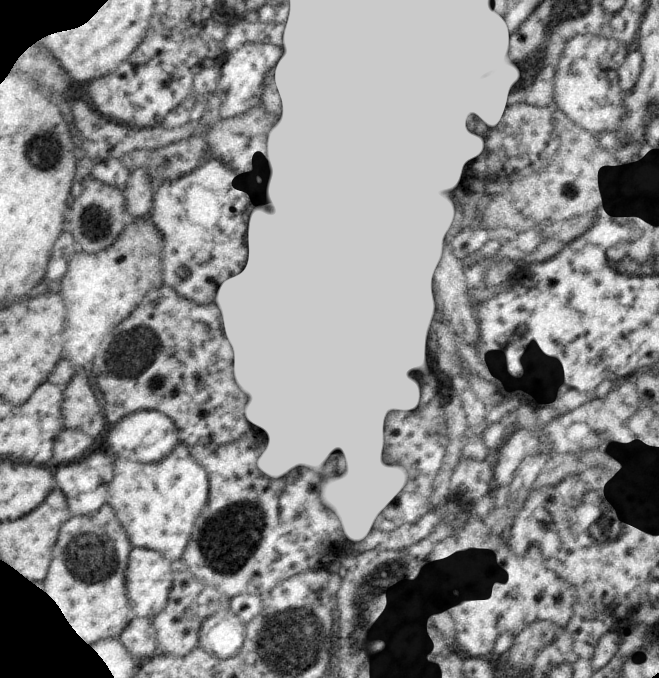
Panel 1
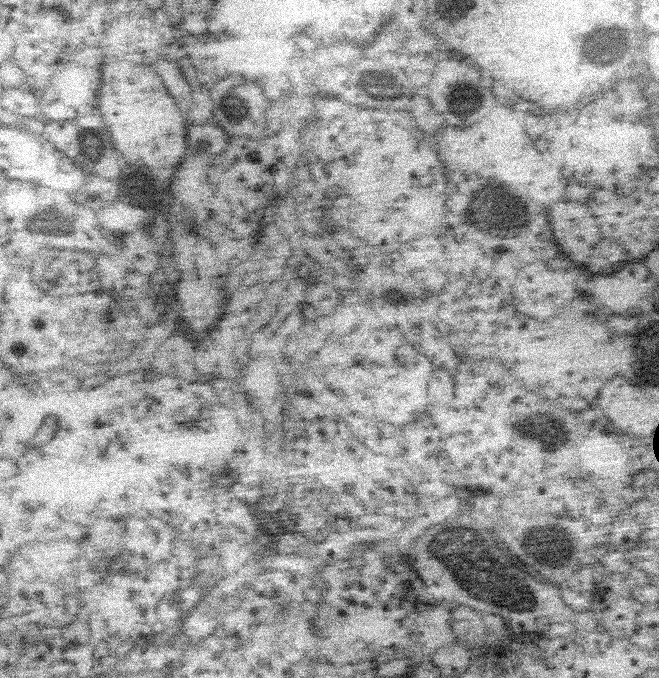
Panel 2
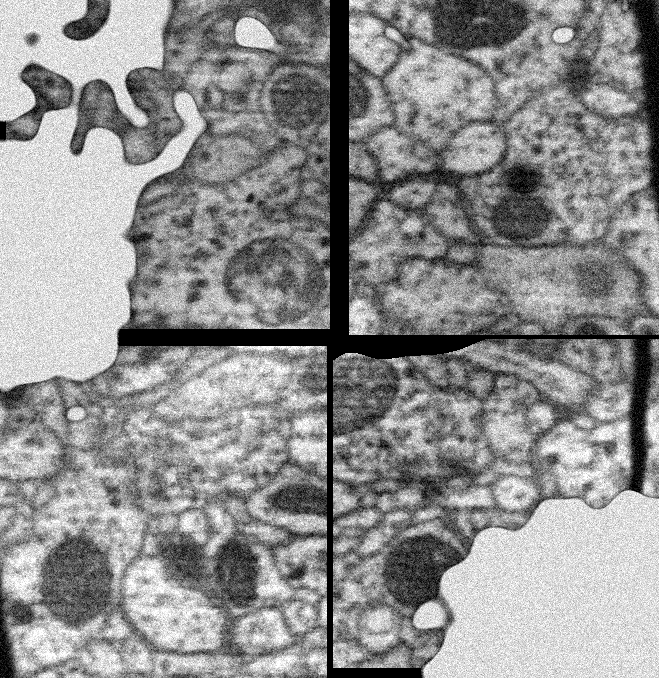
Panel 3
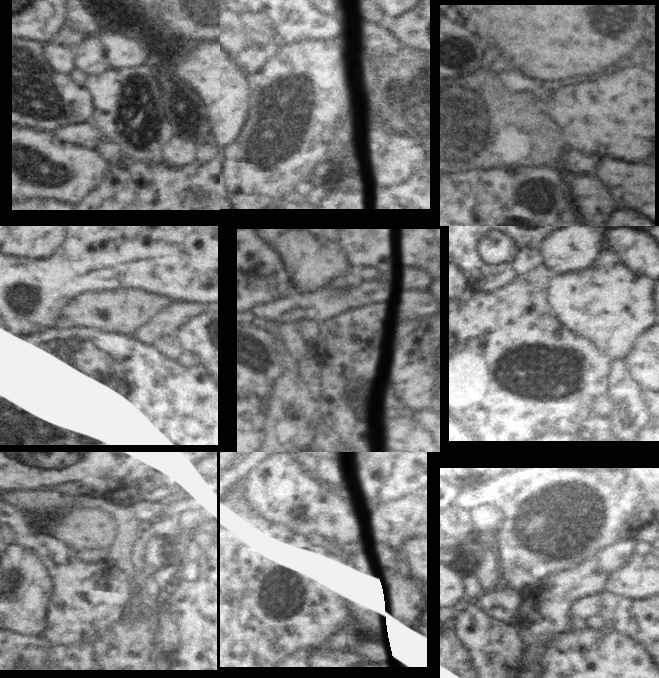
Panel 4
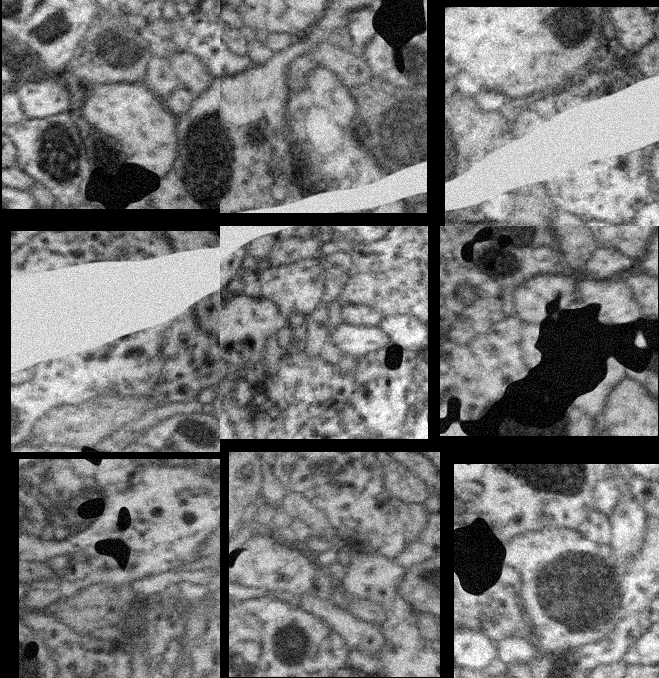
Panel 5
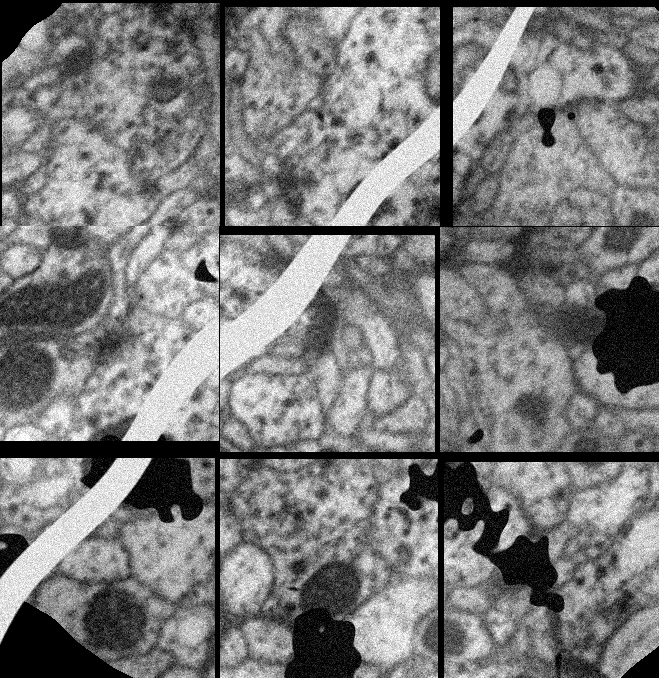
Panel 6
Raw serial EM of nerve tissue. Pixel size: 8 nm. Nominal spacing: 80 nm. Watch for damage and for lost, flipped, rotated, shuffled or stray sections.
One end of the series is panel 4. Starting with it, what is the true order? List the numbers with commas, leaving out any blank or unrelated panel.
4, 5, 3, 1, 6, 2

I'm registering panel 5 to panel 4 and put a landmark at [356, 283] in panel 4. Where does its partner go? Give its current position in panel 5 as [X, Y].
[282, 335]

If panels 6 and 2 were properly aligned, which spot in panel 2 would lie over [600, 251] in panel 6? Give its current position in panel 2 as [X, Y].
[73, 230]

